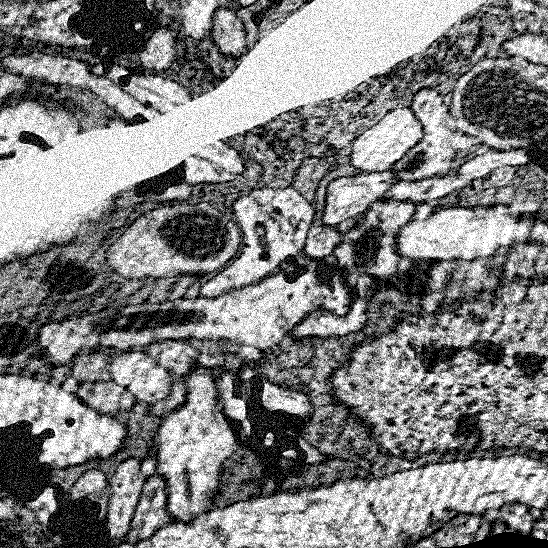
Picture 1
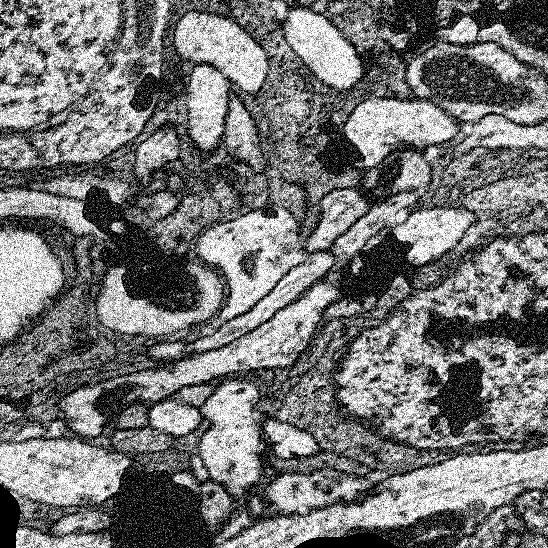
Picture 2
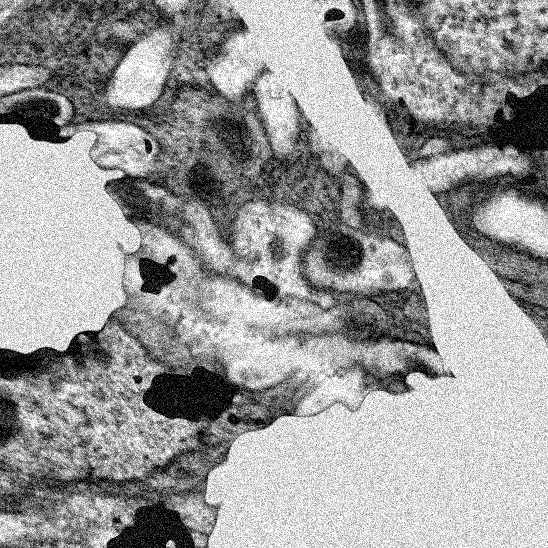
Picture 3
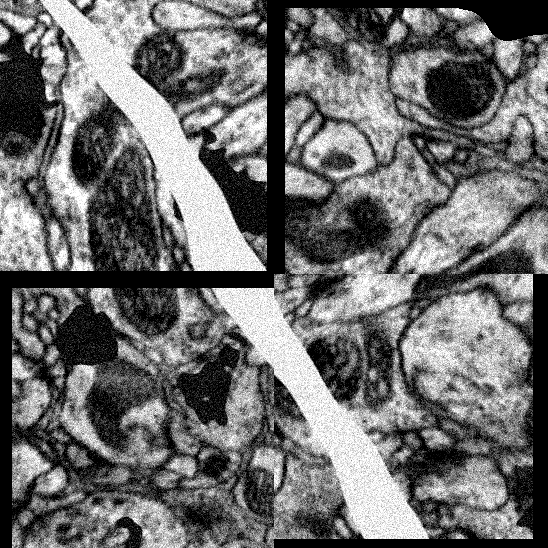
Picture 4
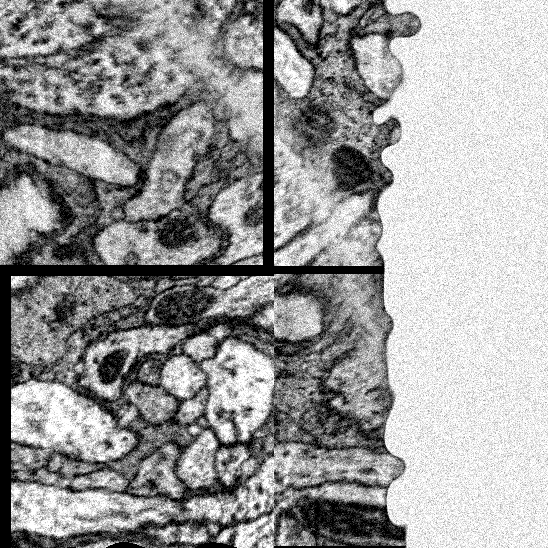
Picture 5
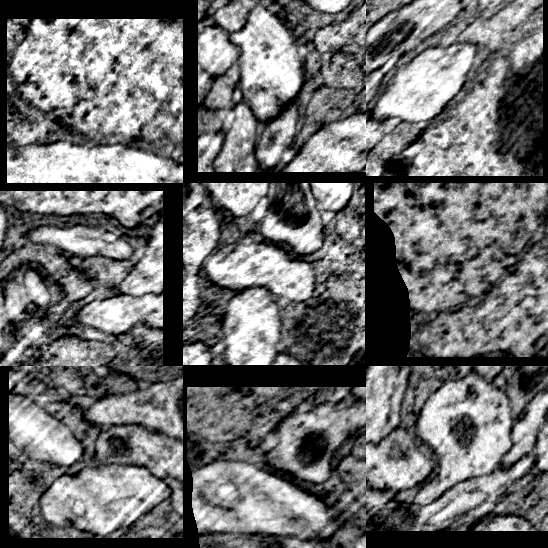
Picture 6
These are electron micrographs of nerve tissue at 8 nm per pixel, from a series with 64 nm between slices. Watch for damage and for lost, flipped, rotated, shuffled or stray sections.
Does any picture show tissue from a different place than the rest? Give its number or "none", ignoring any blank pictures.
4

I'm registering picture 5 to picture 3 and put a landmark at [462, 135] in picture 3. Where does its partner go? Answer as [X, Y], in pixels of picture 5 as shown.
[66, 115]

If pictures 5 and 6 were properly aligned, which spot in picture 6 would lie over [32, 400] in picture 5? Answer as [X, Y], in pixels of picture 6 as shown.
[224, 485]

